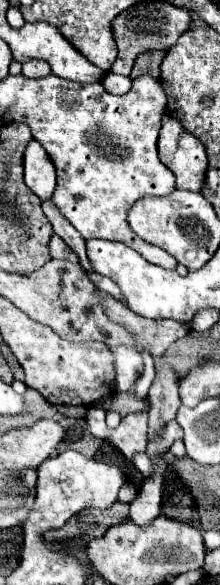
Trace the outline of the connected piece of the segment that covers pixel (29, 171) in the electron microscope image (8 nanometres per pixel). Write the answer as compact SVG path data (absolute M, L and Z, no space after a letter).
M30 141L24 153L24 179L26 185L40 197L48 199L56 187L54 163L38 141Z

